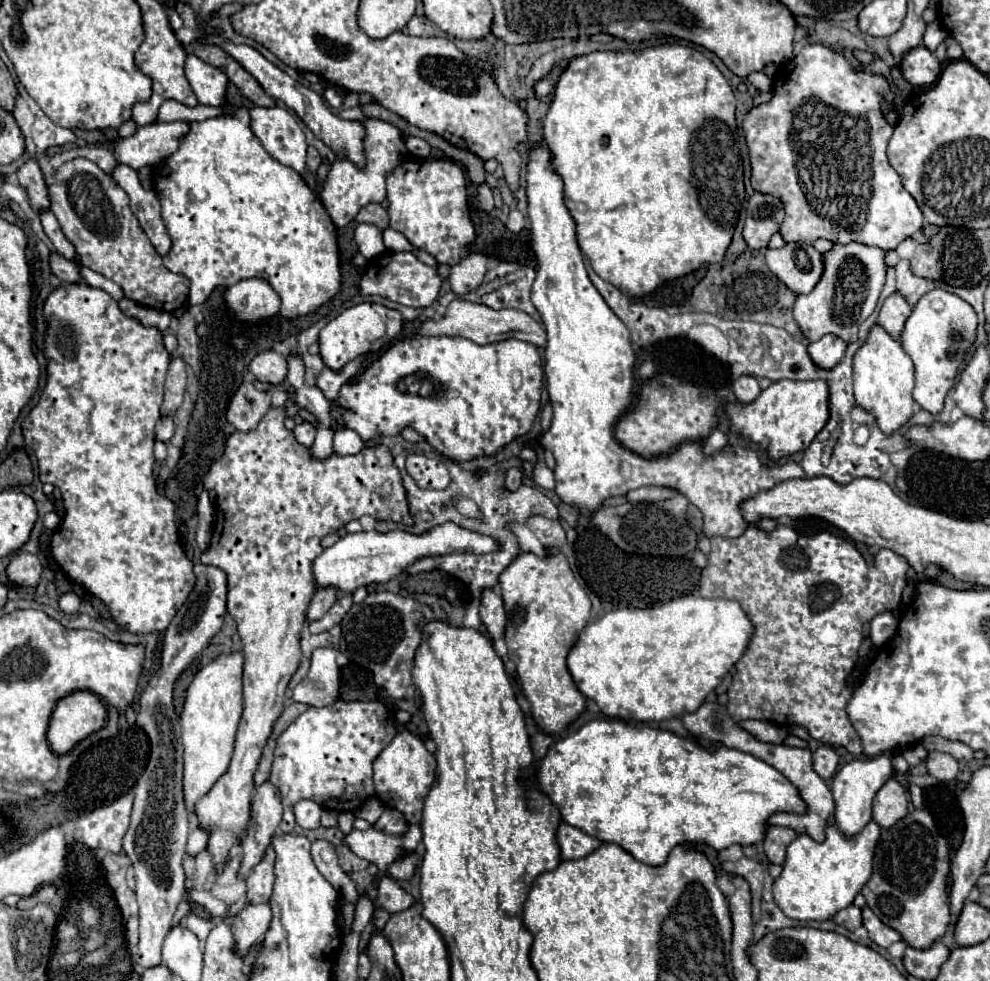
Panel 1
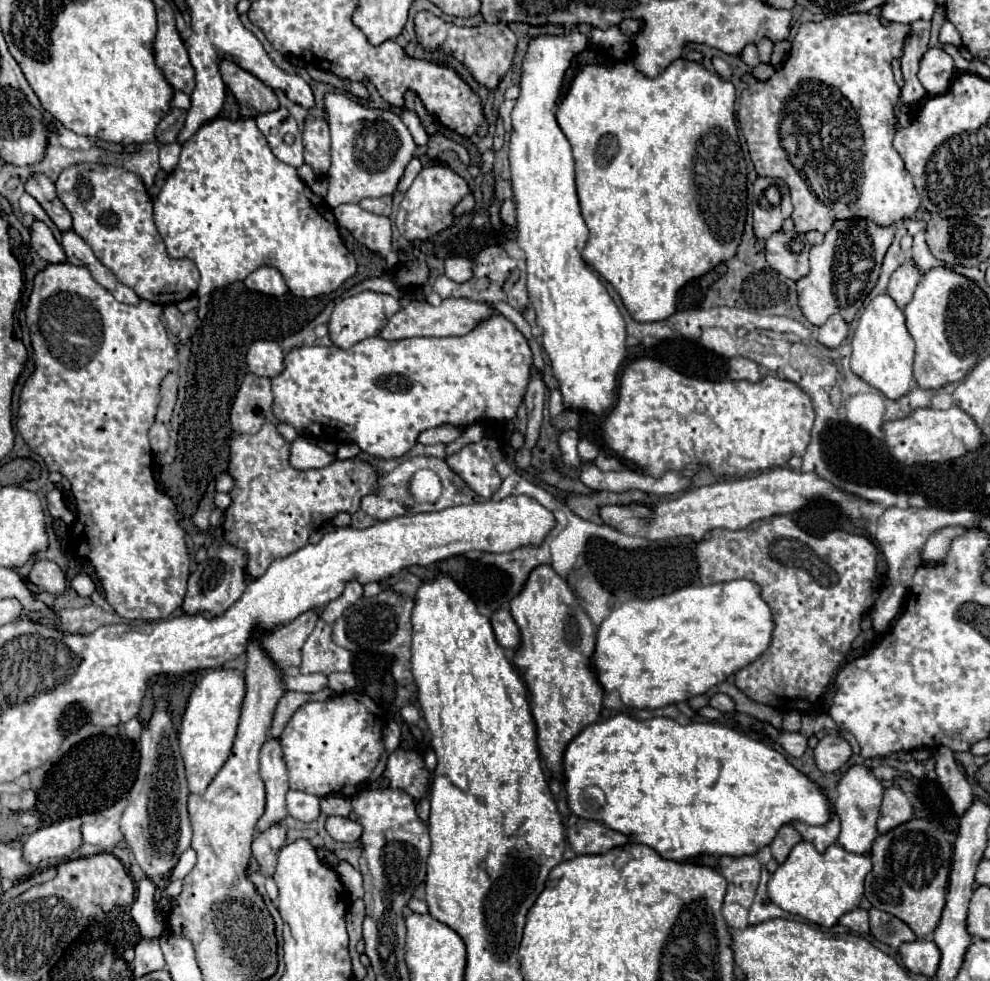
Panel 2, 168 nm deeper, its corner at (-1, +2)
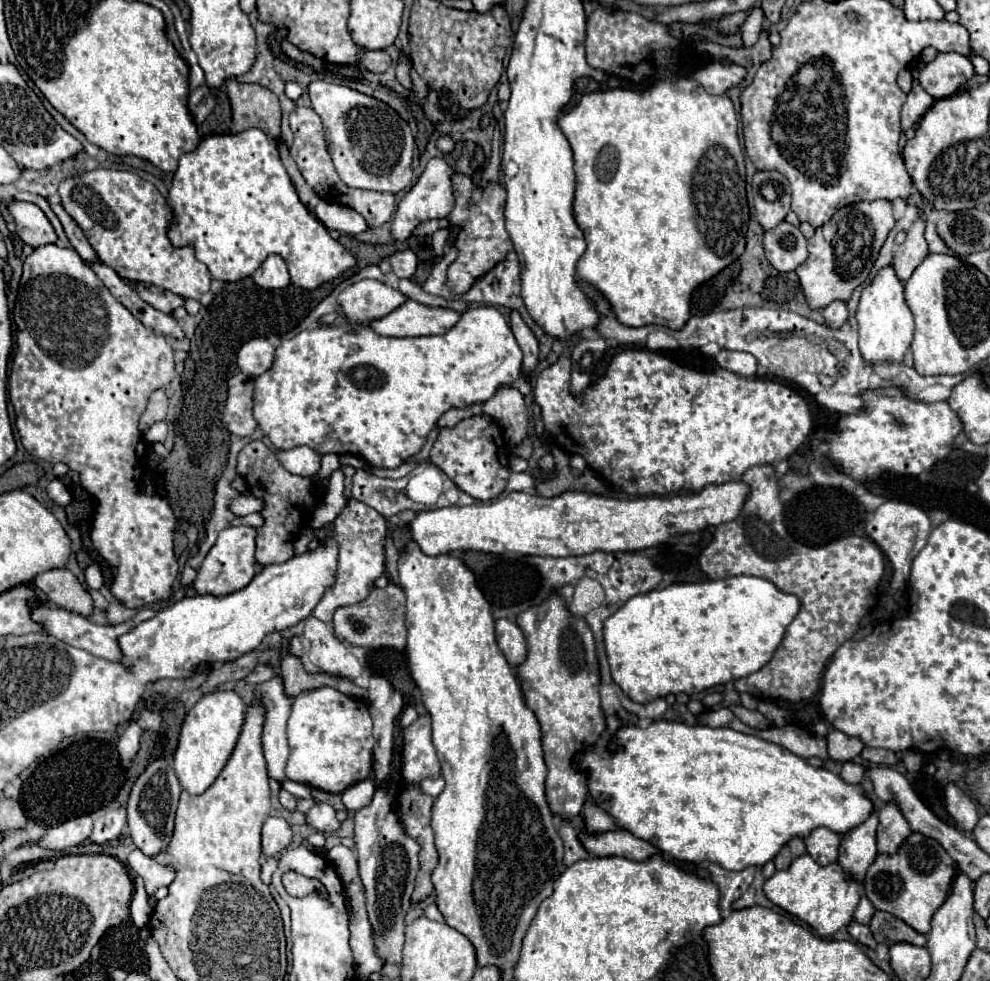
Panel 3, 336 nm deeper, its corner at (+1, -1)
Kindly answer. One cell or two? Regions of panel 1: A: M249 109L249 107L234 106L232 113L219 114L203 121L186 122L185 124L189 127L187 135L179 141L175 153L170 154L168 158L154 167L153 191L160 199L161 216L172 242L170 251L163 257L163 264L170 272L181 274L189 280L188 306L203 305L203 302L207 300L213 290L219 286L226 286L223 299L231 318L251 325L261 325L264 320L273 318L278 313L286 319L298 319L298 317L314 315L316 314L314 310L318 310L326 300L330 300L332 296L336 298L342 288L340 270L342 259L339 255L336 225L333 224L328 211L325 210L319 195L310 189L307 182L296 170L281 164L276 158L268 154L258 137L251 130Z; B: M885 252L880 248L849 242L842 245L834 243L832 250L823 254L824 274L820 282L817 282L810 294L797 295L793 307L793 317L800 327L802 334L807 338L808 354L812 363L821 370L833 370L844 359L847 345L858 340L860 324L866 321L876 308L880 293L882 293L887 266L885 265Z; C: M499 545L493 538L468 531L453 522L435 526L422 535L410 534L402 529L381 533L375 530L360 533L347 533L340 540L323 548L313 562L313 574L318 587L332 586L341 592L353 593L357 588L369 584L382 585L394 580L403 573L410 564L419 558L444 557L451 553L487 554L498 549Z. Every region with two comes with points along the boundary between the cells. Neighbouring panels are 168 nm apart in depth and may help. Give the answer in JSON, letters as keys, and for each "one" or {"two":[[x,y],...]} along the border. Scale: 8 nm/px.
{"A":{"two":[[227,287],[240,279],[259,277],[265,280],[279,297],[279,312]]},"B":{"two":[[809,343],[816,341],[826,333],[834,333],[846,345]]},"C":"one"}

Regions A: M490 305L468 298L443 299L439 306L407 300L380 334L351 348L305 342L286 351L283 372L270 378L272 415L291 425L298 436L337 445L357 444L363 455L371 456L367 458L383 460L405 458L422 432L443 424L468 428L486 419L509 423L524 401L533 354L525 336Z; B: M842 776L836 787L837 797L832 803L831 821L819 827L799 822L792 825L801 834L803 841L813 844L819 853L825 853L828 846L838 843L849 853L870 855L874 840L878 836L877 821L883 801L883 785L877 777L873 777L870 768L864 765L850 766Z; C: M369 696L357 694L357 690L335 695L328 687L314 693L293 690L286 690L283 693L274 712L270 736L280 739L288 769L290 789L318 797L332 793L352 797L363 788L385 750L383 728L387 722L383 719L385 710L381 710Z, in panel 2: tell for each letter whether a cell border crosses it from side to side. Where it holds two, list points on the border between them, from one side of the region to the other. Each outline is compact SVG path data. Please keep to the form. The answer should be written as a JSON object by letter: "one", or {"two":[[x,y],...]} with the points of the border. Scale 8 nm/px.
{"A":{"two":[[495,312],[481,319],[463,335],[412,336],[400,339],[385,339],[378,335]]},"B":{"two":[[833,811],[839,821],[839,833],[835,840],[836,842]]},"C":{"two":[[334,695],[323,700],[305,701],[286,722],[279,737]]}}

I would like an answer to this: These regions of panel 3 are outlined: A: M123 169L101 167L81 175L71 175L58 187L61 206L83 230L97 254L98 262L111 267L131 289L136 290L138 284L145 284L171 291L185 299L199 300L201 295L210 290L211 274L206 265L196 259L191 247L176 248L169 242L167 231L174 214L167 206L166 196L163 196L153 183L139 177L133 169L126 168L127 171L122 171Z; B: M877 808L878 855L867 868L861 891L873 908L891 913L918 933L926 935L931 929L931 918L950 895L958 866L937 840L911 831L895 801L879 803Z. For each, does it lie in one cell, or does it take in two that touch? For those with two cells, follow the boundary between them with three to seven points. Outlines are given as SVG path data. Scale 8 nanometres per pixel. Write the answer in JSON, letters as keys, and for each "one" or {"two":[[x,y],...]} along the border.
{"A":"one","B":{"two":[[912,832],[894,851],[878,853]]}}

